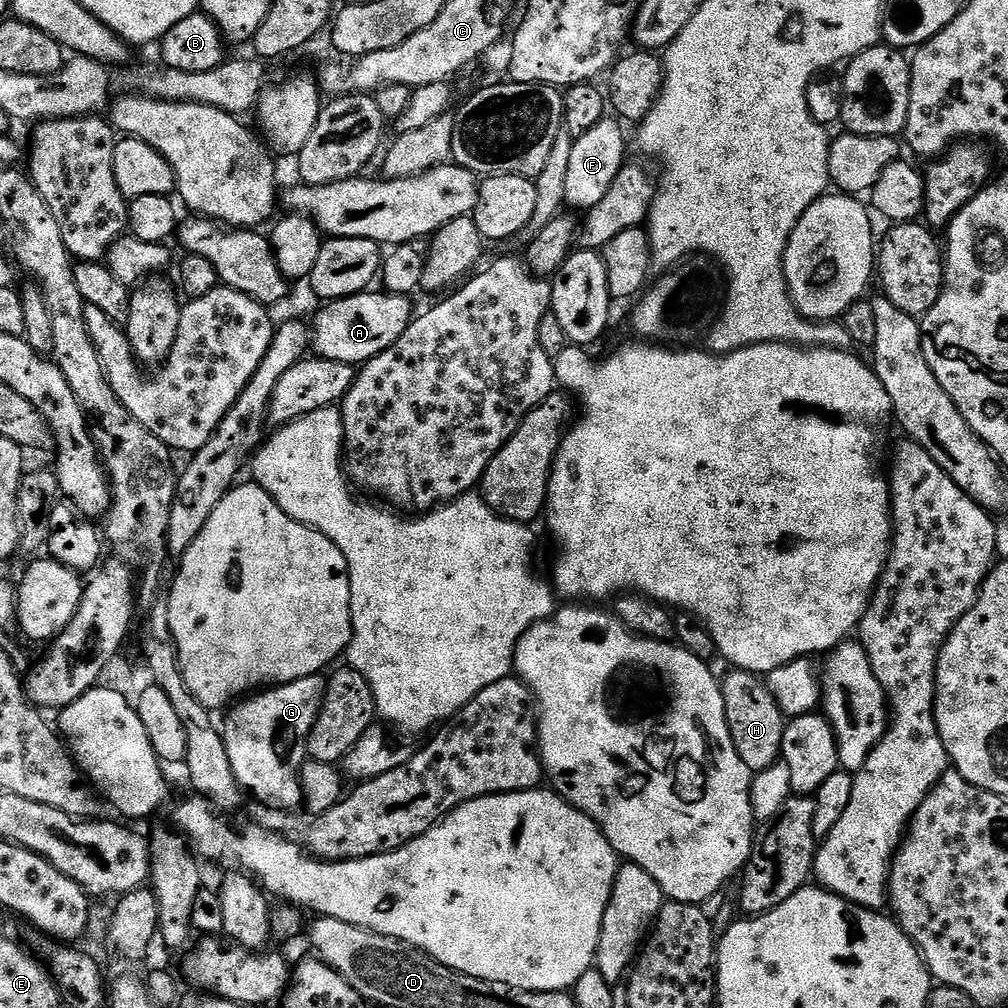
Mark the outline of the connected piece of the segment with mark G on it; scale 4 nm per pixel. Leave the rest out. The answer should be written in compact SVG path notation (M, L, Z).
M323 675L298 678L289 684L265 687L227 709L228 717L225 718L224 724L222 720L226 754L230 754L234 778L240 783L241 788L250 793L251 799L253 796L258 803L265 804L268 808L277 808L280 812L288 812L291 808L304 804L304 787L300 785L300 772L304 768L304 761L309 759L310 730L314 730L314 722L320 713L324 692L327 689L328 681Z

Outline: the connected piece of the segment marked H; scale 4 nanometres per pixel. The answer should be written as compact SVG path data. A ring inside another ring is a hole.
M739 670L729 673L728 677L723 677L720 686L726 702L726 722L730 726L738 758L742 758L742 762L746 762L746 766L755 774L774 766L781 759L780 747L786 717L774 702L767 683L757 673Z

